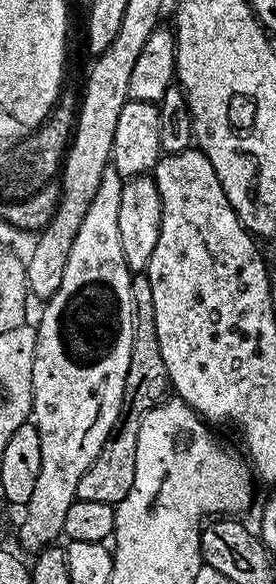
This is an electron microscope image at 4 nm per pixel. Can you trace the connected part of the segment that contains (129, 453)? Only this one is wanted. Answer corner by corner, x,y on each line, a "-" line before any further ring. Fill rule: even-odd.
144,274
133,275
131,282
135,313
139,321
135,323
132,360
124,384
124,396
120,412
116,416
116,424
112,424
112,432
108,432
108,440
104,440
100,456
92,460
90,470
84,472
84,476
80,476
80,484
76,484
77,501
80,502
115,507
128,496
128,492
132,492
132,484
136,480
136,444
140,437
140,420
144,420
148,412
152,412
168,398
164,356
160,356
160,344
155,336
151,284

